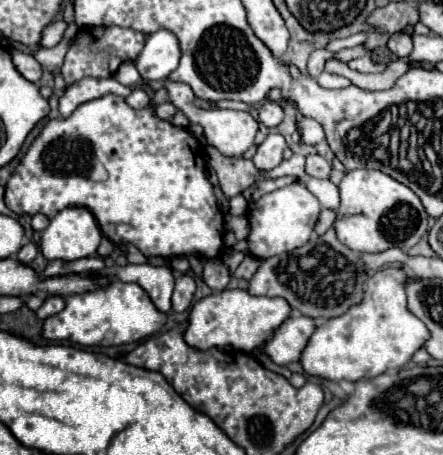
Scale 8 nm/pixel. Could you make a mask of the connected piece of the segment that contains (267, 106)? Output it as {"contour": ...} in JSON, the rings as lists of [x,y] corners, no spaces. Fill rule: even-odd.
{"contour":[[[264,102],[260,106],[260,114],[258,114],[258,122],[264,126],[278,126],[284,118],[284,110],[278,102]]]}

